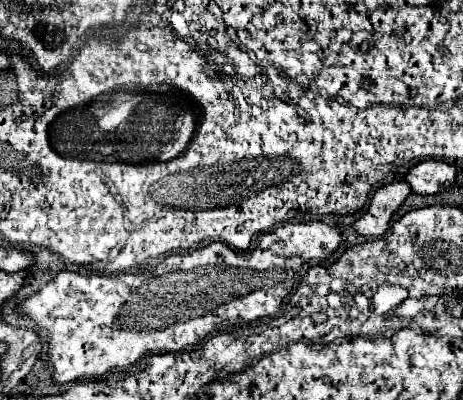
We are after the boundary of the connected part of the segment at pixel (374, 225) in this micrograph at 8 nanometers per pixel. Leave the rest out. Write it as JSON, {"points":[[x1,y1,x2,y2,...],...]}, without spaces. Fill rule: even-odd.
{"points":[[393,181,389,185,379,187,373,193,369,211,365,211,365,215,353,223,353,229,365,237,381,237,389,227,391,215,399,209,399,205,409,193,411,187,405,181]]}

